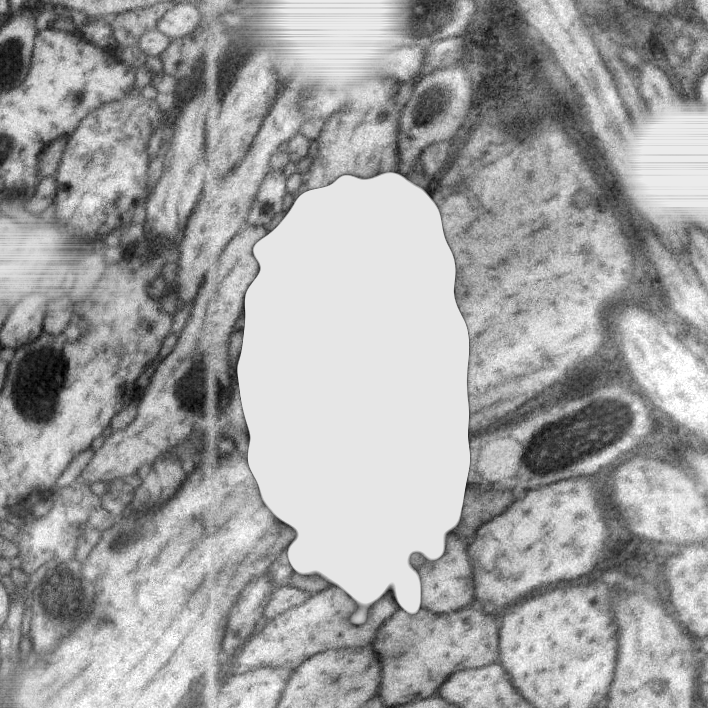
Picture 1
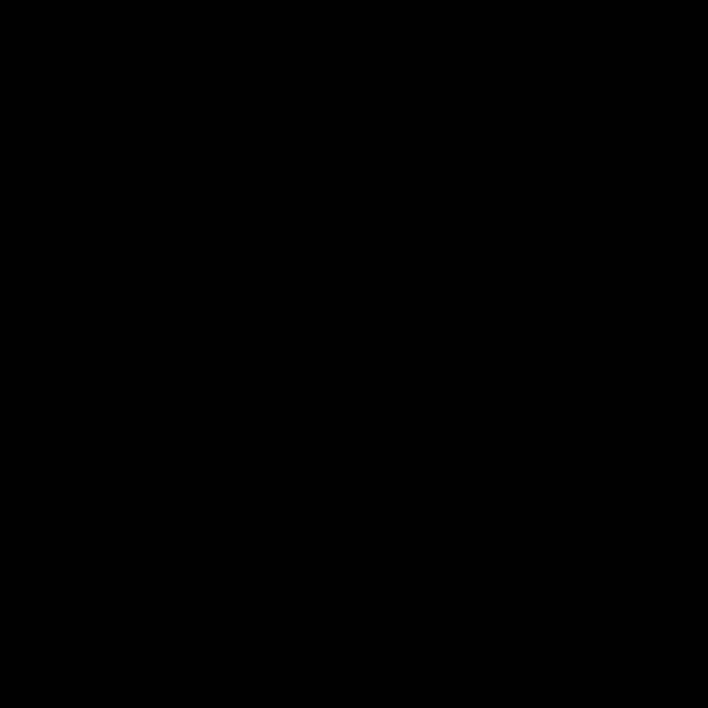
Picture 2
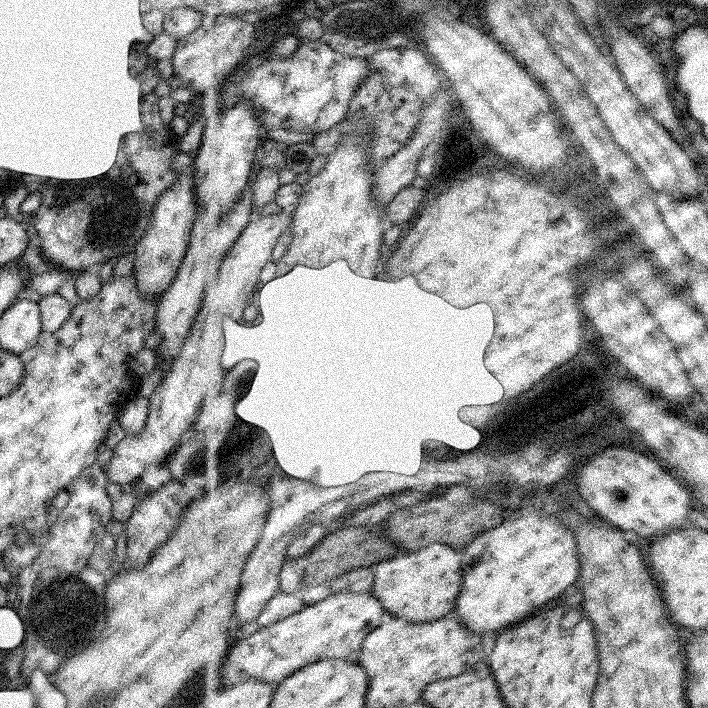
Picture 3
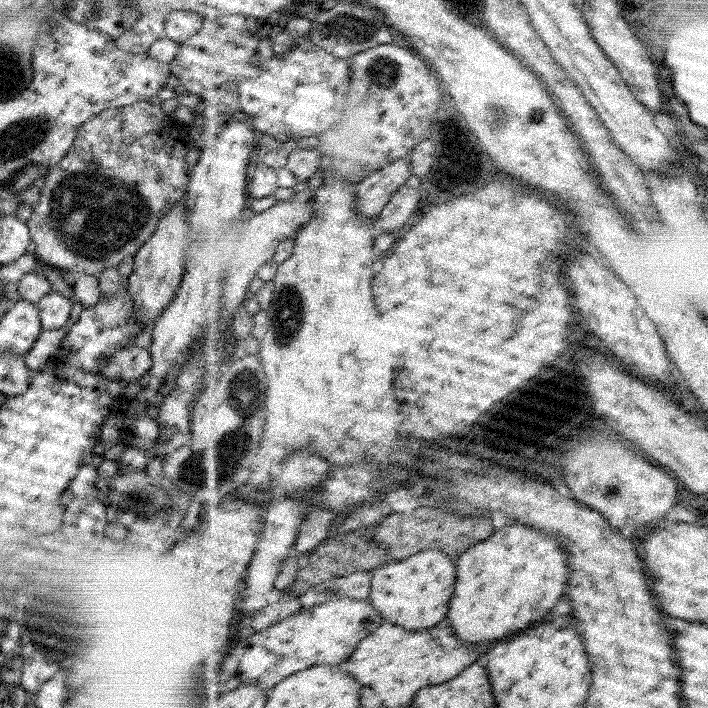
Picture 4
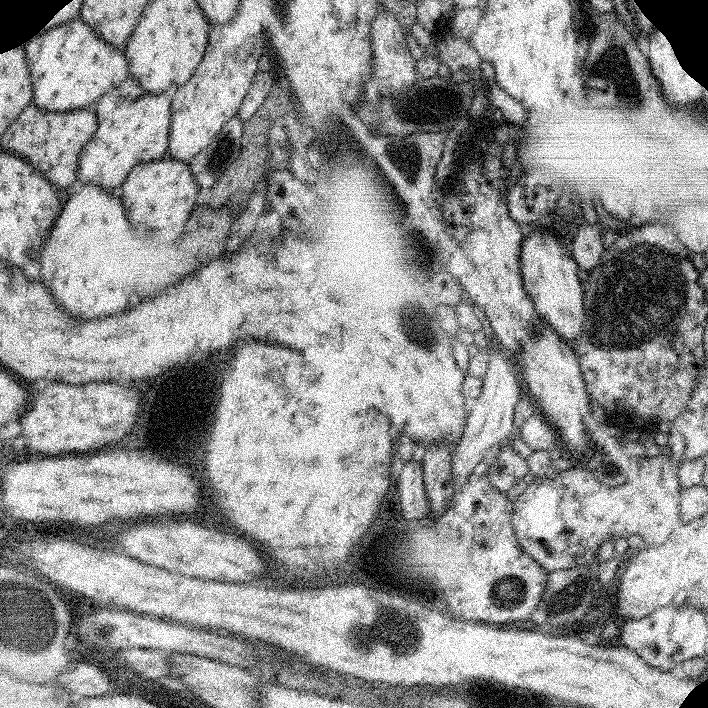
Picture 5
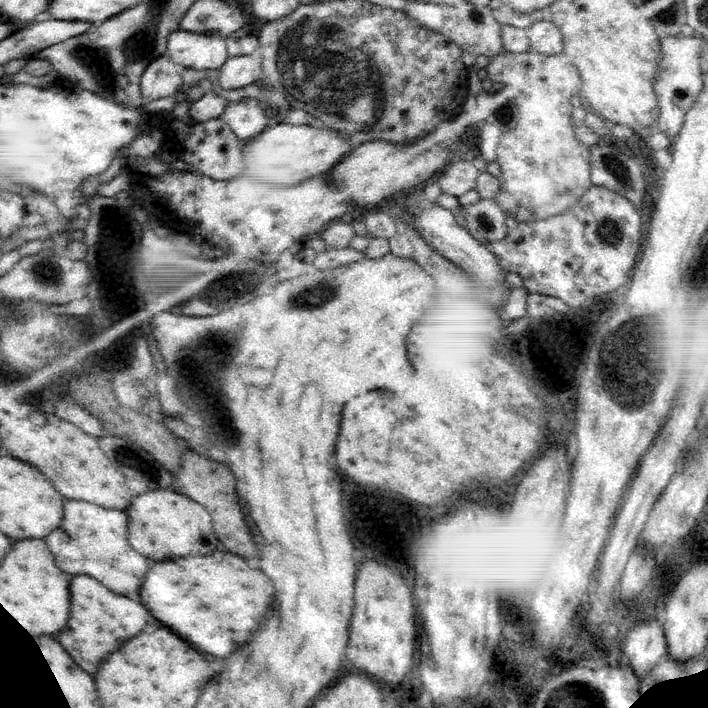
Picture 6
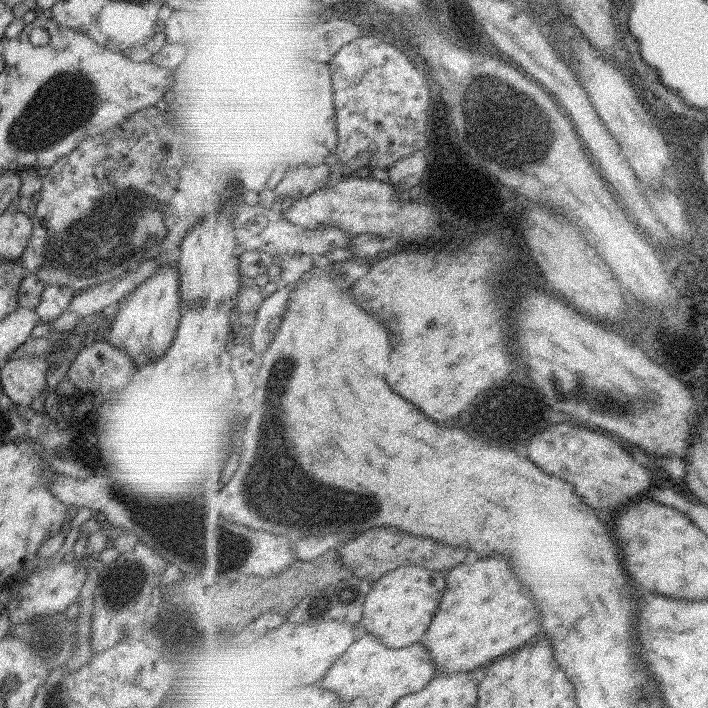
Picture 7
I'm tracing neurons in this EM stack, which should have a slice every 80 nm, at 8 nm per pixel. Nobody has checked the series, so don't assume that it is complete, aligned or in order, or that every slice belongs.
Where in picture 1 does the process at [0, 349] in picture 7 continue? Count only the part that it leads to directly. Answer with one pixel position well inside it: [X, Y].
[25, 323]

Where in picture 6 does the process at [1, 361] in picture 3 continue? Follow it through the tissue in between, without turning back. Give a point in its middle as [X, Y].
[161, 79]

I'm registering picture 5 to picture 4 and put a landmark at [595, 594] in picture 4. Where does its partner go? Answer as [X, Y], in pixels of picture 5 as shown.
[16, 317]

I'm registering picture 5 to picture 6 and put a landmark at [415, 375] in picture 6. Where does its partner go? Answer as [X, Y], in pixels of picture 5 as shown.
[341, 417]

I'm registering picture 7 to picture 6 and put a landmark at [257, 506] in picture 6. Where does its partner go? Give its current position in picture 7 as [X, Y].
[434, 516]

